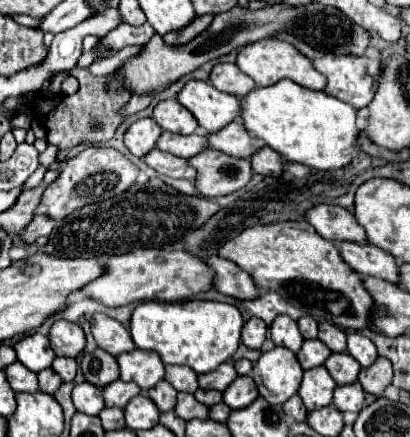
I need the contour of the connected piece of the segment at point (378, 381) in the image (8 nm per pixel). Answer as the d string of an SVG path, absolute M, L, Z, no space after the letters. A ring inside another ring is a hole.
M377 357L377 361L367 367L367 369L361 369L359 371L359 377L357 381L361 383L363 391L365 393L371 393L375 397L381 397L385 387L391 383L393 379L393 369L391 369L391 361L389 359L383 359L383 357Z

